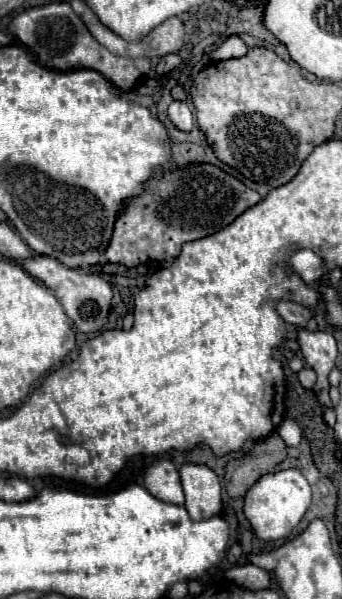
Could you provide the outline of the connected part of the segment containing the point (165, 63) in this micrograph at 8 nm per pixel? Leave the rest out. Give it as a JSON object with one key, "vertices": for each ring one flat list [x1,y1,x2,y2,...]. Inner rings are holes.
{"vertices":[[167,54,167,56,163,56,163,58,157,62,155,72,161,76,161,74,167,74,167,72,175,70,179,64,181,64,181,56,179,56,179,54]]}

